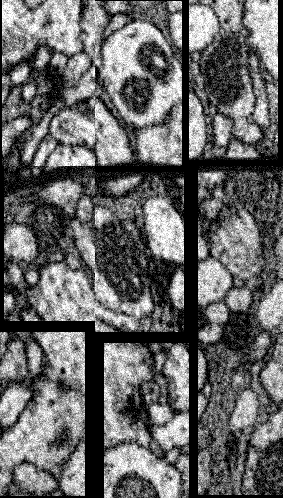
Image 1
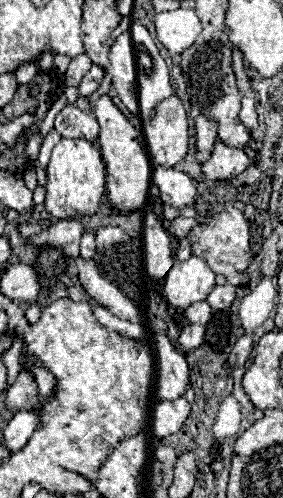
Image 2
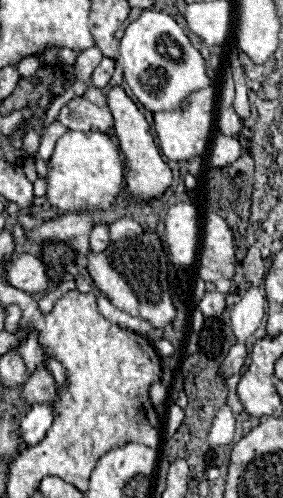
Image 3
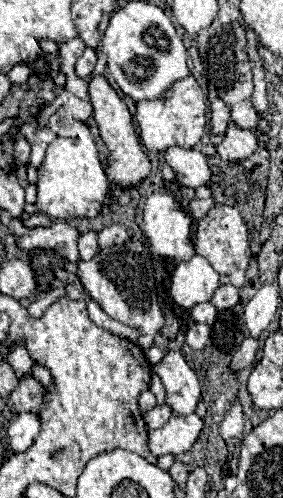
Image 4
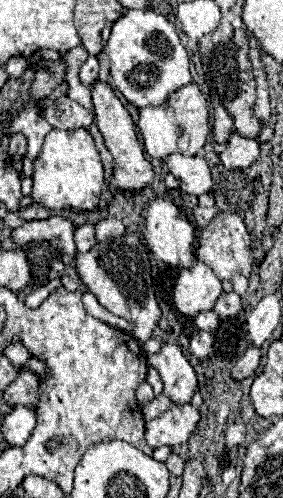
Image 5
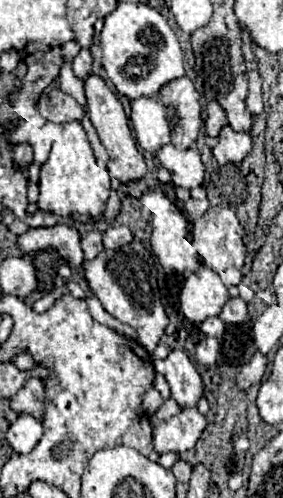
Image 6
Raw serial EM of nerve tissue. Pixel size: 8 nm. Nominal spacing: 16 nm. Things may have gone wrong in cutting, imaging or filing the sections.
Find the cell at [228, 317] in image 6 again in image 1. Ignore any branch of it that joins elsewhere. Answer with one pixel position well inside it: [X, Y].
[239, 300]

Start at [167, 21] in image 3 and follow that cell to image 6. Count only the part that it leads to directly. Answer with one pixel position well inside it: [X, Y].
[140, 50]

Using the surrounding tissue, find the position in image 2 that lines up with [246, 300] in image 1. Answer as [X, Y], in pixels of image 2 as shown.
[230, 297]

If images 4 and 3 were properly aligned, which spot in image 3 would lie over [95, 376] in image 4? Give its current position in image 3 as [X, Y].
[104, 369]

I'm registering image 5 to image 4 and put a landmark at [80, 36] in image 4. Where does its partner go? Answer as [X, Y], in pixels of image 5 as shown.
[83, 44]

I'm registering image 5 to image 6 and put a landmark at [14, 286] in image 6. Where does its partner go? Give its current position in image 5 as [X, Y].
[7, 279]

